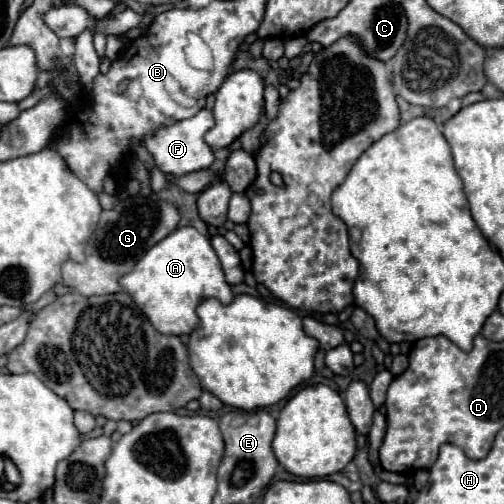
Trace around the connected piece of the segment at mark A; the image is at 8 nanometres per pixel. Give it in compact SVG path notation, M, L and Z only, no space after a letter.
M193 226L173 230L161 242L145 252L135 268L119 278L123 290L133 298L137 308L151 320L161 334L189 334L197 328L197 304L205 298L217 298L221 304L233 300L231 286L225 282L221 264L209 238L199 234Z

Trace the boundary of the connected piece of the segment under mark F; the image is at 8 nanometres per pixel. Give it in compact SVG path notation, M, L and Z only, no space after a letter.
M203 108L193 118L179 120L179 122L175 122L171 126L159 126L151 136L143 138L143 146L153 156L155 166L161 172L173 172L173 174L181 176L181 174L205 170L205 168L209 168L213 164L213 152L203 140L205 132L211 126L213 126L213 114L207 108Z

